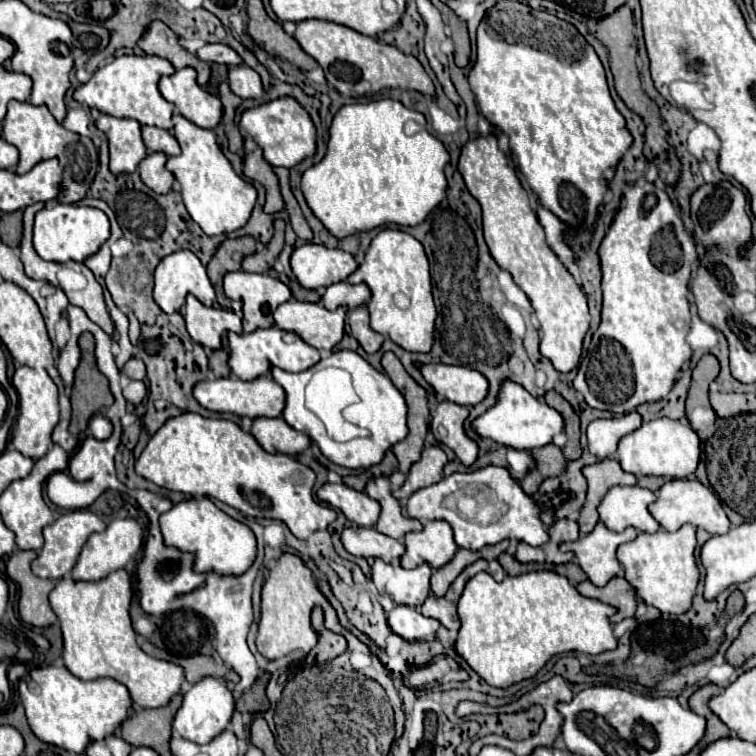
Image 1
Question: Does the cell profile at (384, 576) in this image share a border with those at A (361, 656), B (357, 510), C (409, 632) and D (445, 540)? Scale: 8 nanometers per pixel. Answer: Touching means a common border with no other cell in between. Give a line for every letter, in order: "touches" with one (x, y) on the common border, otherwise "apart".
A: apart
B: apart
C: touches (408, 605)
D: touches (415, 566)

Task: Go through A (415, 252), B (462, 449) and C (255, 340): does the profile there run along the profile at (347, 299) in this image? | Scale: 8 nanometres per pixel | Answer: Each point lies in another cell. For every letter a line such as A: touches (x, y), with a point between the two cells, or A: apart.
A: touches (364, 284)
B: apart
C: apart

